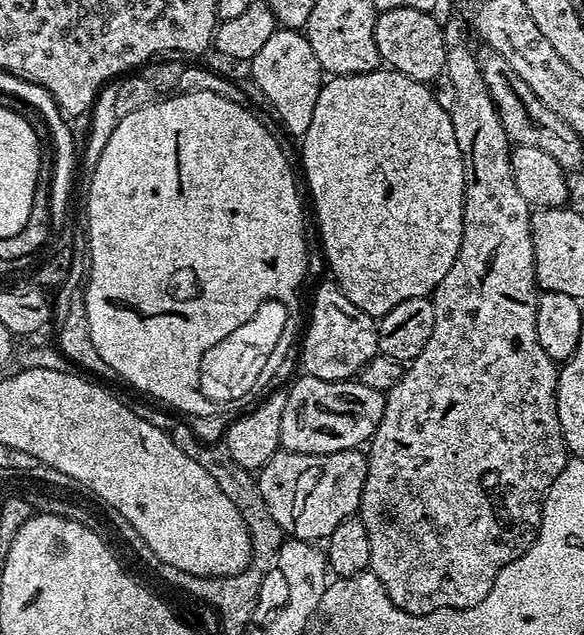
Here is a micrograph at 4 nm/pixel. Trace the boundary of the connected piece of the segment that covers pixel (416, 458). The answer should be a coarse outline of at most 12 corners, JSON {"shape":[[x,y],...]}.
{"shape":[[462,23],[463,240],[359,517],[403,612],[471,608],[567,461],[531,207]]}

